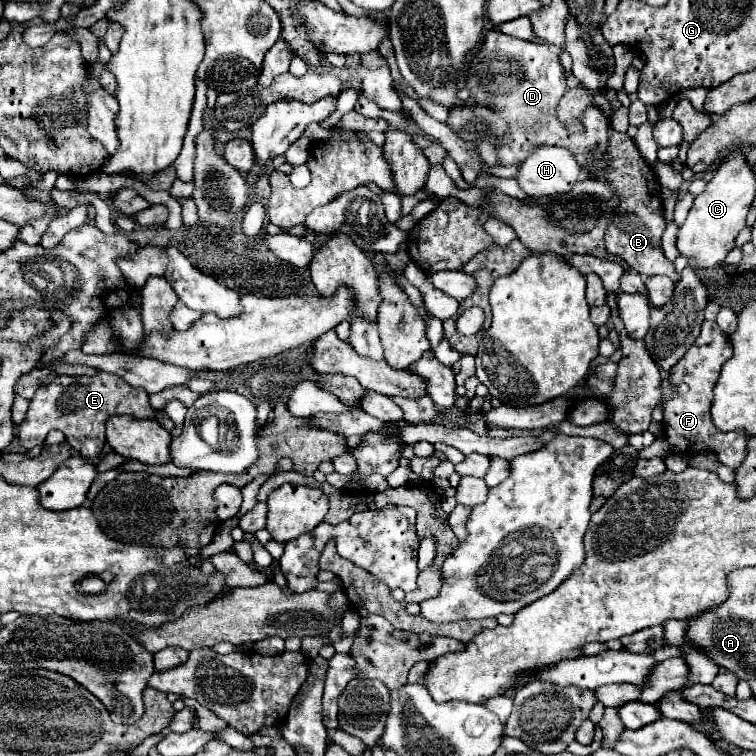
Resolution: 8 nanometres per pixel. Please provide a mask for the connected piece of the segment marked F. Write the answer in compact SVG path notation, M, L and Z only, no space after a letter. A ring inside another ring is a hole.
M704 322L700 336L696 342L690 346L690 350L684 354L684 358L670 368L670 388L672 388L672 398L662 404L664 408L664 436L672 446L674 454L688 454L690 448L694 448L694 454L700 452L714 452L718 462L726 464L728 468L736 470L744 458L746 458L746 434L742 430L738 432L720 432L710 418L710 404L712 404L712 388L716 386L720 378L720 370L724 362L732 356L732 344L726 338L726 334L720 332L716 322ZM688 384L688 392L678 396L678 386Z

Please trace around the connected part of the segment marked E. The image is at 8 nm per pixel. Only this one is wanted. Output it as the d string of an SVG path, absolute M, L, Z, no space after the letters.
M98 372L96 376L56 376L50 384L40 386L30 400L30 408L20 426L16 426L16 438L24 450L32 450L42 444L50 430L62 430L68 444L86 460L98 462L106 440L106 422L110 416L132 416L138 420L154 418L156 412L148 402L146 390L138 390L126 384L116 374Z

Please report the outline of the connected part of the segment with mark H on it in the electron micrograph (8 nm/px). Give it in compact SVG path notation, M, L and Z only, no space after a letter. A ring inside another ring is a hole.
M536 146L520 164L518 184L528 196L556 196L570 192L582 168L566 148Z

